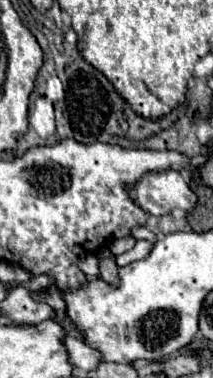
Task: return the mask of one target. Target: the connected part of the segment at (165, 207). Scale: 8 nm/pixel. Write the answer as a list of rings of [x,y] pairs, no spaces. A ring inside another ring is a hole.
[[[175,170],[149,172],[127,192],[145,212],[155,216],[171,214],[175,208],[191,212],[197,206],[195,192]]]

